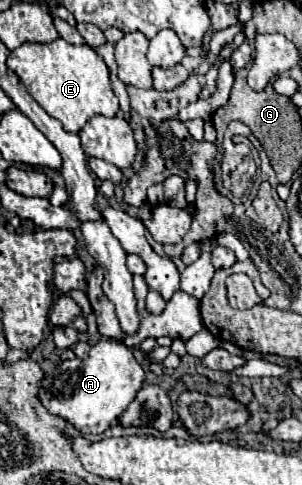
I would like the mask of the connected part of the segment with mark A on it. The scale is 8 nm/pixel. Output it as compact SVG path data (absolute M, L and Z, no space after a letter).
M101 338L91 346L87 360L65 360L53 372L45 374L39 398L45 408L75 424L81 434L101 434L119 420L121 412L135 400L145 382L145 370L133 356L133 350L123 340Z

